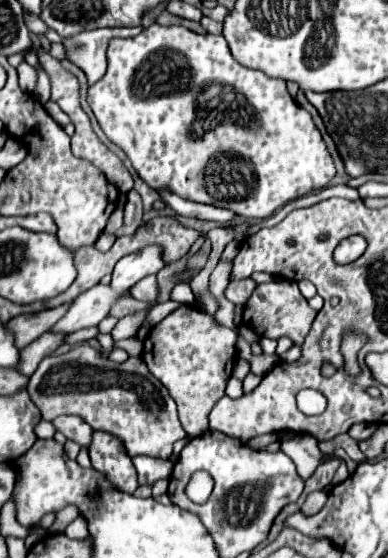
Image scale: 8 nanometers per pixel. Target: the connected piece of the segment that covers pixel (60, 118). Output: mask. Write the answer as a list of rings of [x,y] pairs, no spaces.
[[[46,101],[44,103],[44,107],[46,107],[46,111],[48,111],[48,115],[58,123],[58,125],[68,125],[70,123],[70,119],[66,119],[66,115],[60,111],[60,107],[54,103],[54,101]]]

